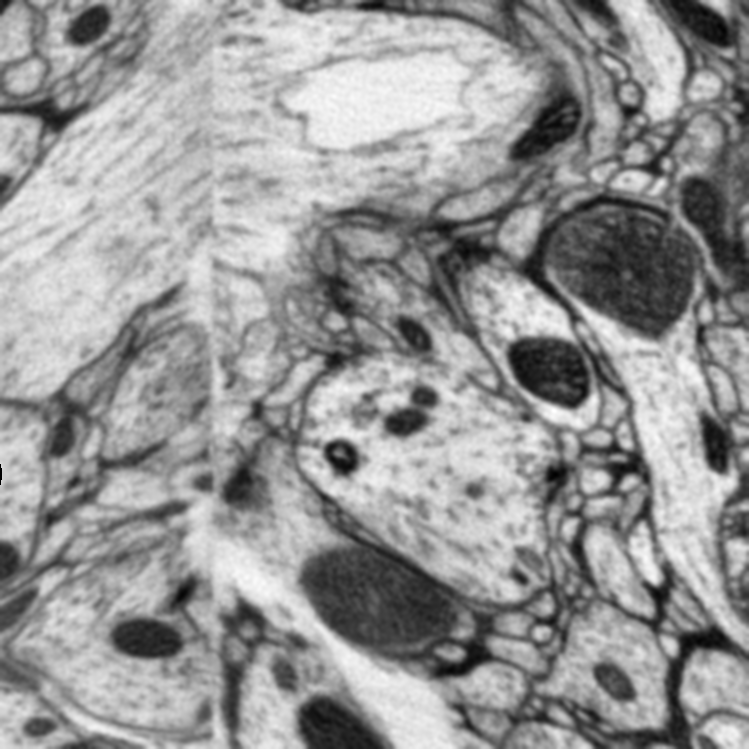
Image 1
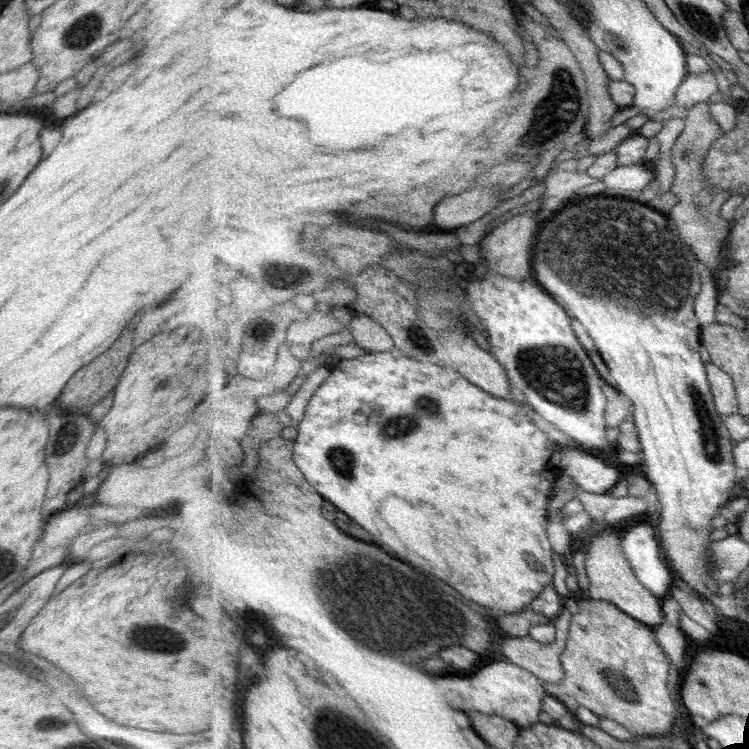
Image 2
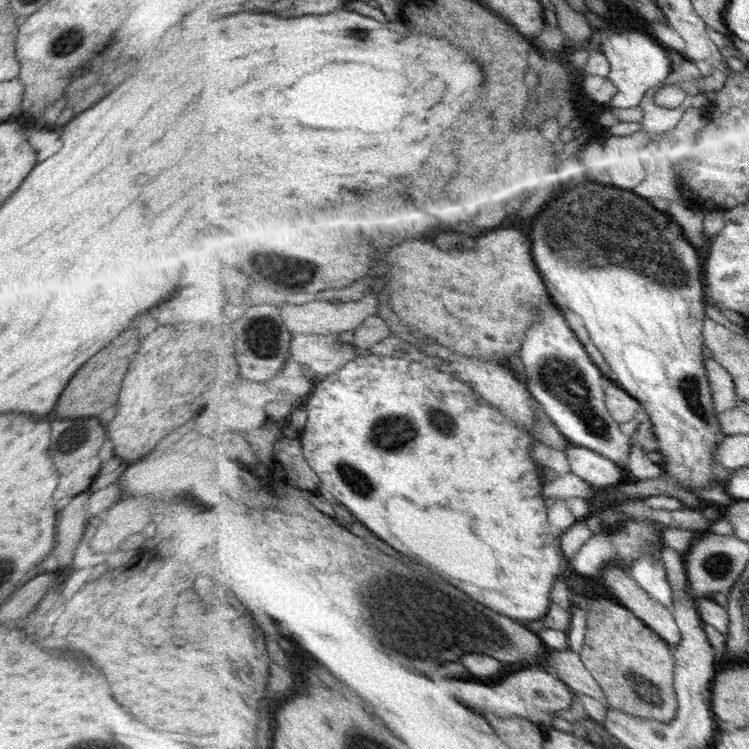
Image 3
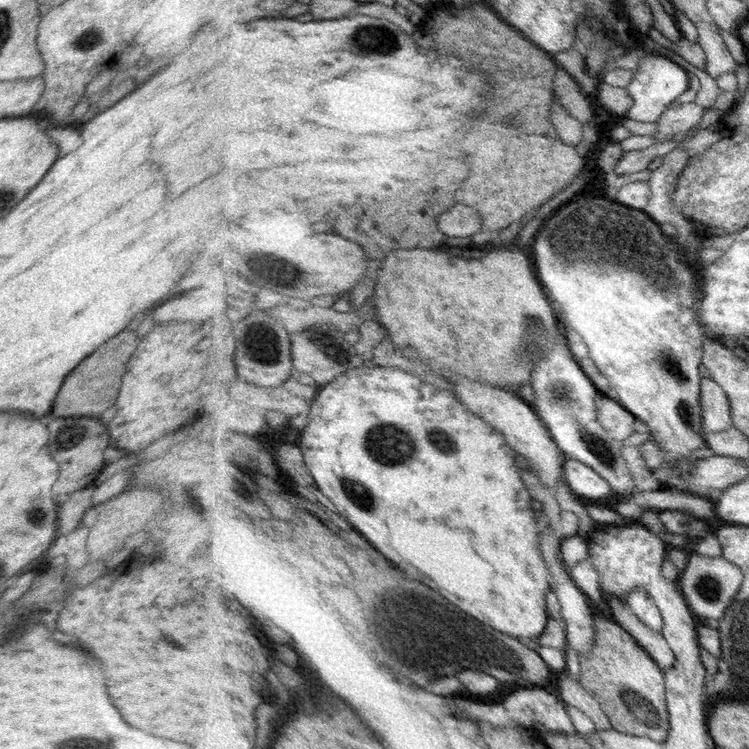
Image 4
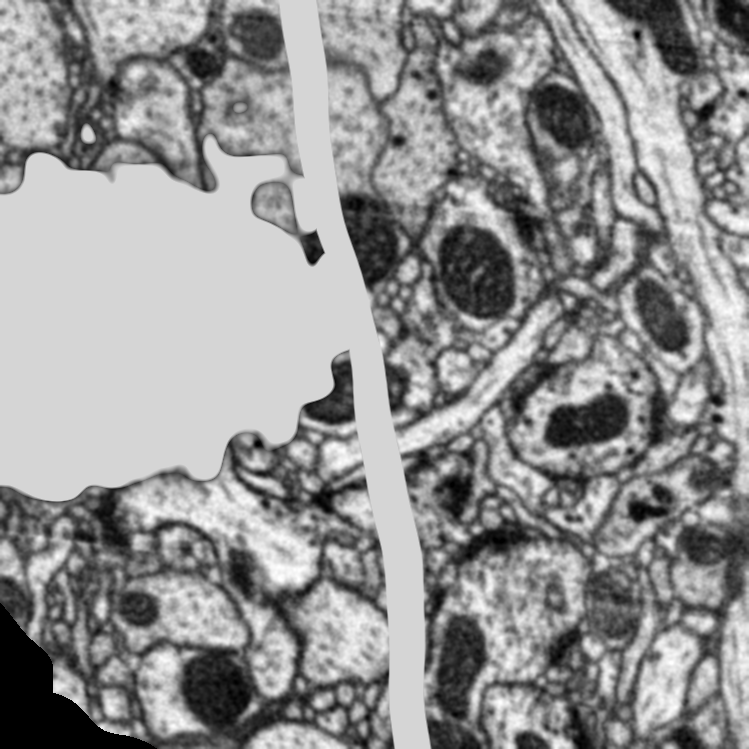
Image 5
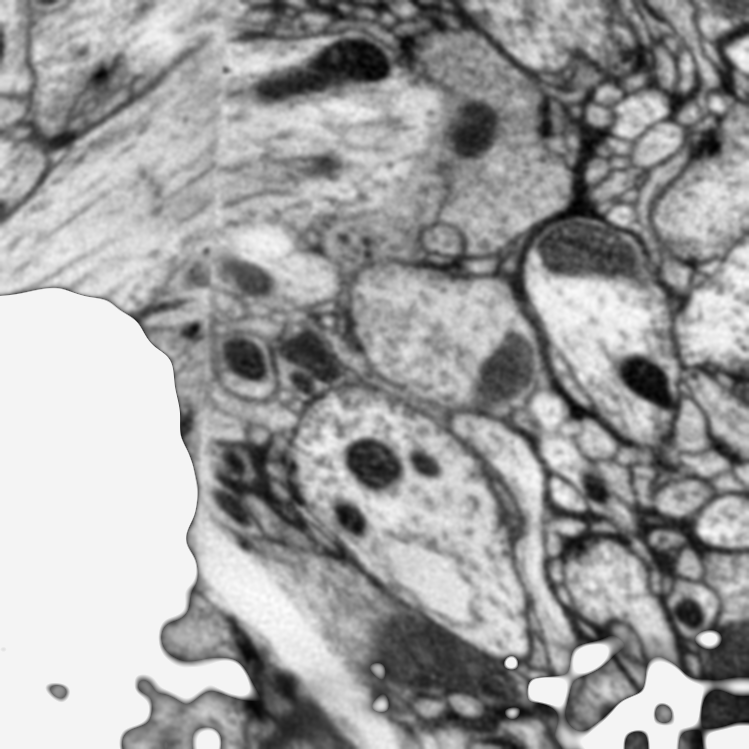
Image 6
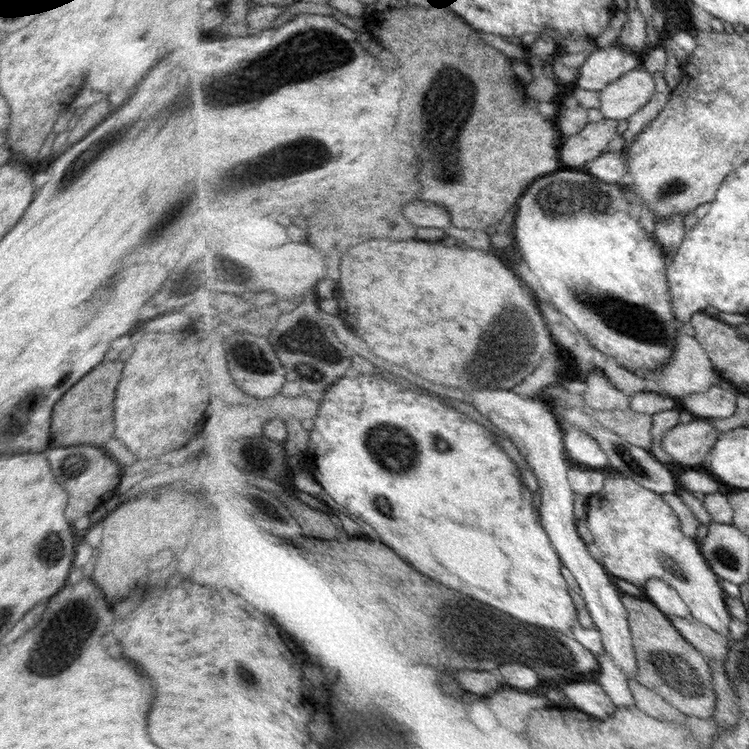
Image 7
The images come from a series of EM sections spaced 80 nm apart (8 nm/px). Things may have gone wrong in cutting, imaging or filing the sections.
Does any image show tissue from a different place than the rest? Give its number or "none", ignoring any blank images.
5

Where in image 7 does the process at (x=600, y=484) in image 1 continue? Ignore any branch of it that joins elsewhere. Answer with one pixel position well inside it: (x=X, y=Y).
(x=586, y=451)

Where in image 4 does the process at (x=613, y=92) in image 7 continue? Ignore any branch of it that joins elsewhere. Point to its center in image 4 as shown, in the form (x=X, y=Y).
(x=680, y=118)

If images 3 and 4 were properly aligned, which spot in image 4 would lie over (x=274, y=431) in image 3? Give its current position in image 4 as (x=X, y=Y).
(x=272, y=436)

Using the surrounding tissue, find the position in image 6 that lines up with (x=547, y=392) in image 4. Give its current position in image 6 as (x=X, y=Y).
(x=532, y=412)

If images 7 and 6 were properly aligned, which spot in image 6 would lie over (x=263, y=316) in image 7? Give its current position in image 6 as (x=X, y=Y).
(x=262, y=322)

